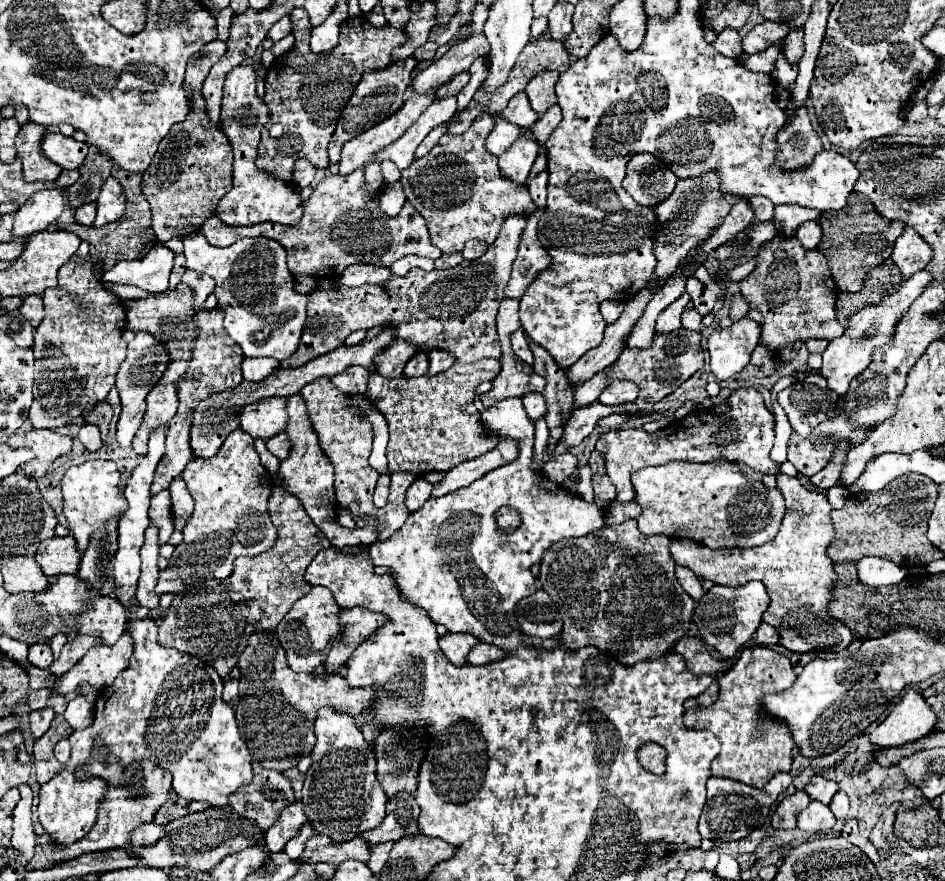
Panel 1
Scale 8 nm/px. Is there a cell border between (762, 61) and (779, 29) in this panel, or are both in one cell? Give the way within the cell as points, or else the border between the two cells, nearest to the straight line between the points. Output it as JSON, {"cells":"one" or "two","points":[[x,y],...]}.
{"cells":"two","points":[[744,53],[753,55],[757,54],[757,52],[762,52],[764,49],[769,48],[769,46],[772,46],[773,44],[781,44]]}

